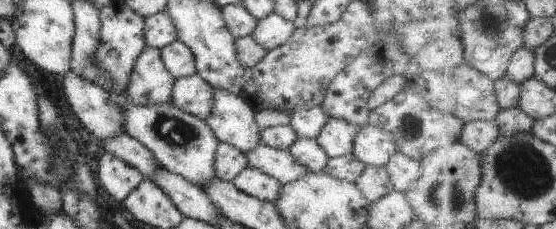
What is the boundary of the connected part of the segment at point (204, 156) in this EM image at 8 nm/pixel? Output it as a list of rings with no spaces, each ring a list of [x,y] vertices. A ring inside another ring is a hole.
[[[129,101],[123,128],[125,133],[150,150],[161,167],[182,176],[188,183],[200,187],[203,183],[210,183],[211,179],[217,179],[214,162],[220,142],[203,119],[184,113],[171,102],[137,106]]]

